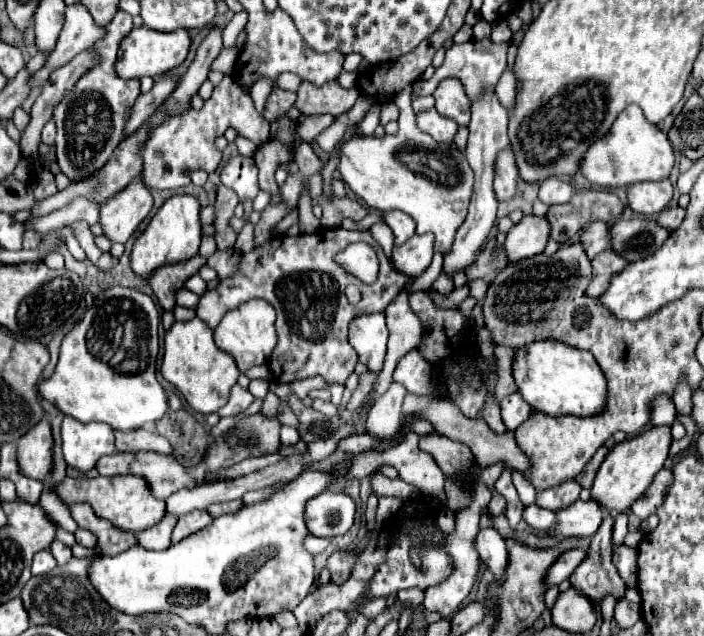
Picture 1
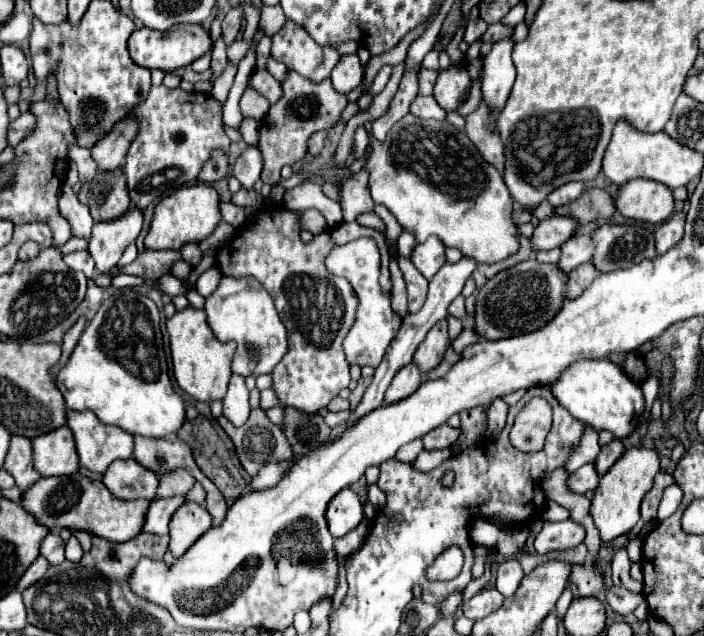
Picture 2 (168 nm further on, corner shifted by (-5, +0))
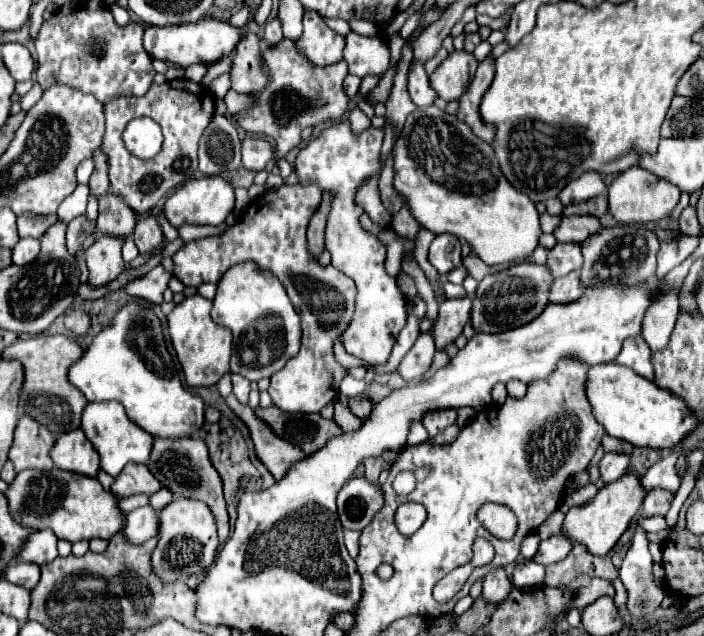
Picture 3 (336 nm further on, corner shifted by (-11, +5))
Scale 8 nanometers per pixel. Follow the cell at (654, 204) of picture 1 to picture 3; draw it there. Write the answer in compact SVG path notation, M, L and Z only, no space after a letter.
M630 167L622 171L612 185L608 187L608 209L612 217L620 225L632 225L632 223L650 223L664 217L670 217L672 209L676 207L680 199L680 189L666 179L658 179L654 173L642 169L642 167Z

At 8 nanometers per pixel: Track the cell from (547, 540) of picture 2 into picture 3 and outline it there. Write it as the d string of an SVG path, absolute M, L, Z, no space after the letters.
M552 535L550 539L542 541L540 543L540 549L534 557L536 563L542 563L542 565L552 565L552 563L558 563L562 561L572 549L572 541L562 537L562 535Z

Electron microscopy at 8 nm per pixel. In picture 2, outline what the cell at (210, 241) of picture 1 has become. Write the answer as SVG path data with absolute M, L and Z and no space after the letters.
M194 243L184 245L180 250L180 254L182 259L193 266L197 266L203 257L199 246Z

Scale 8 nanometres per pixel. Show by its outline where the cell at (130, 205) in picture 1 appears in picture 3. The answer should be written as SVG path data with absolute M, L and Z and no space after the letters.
M100 233L96 243L84 251L84 259L90 271L90 287L104 287L126 269L126 263L122 259L122 243L124 239Z

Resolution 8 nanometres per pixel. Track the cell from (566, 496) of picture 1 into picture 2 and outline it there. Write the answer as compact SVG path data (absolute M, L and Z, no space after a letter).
M586 464L586 466L578 468L576 472L572 472L566 478L566 486L574 494L586 494L588 490L596 490L596 486L598 486L598 474L594 470L594 464Z

